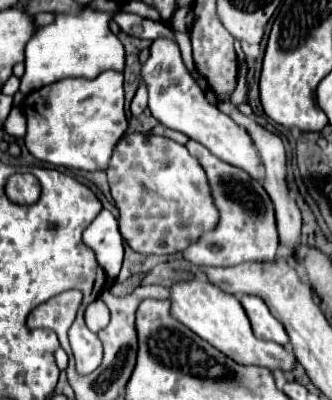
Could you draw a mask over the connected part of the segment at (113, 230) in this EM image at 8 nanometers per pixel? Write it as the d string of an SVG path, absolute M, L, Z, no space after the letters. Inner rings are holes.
M103 209L83 231L83 243L95 253L97 263L111 277L119 275L123 263L123 237L111 211Z

